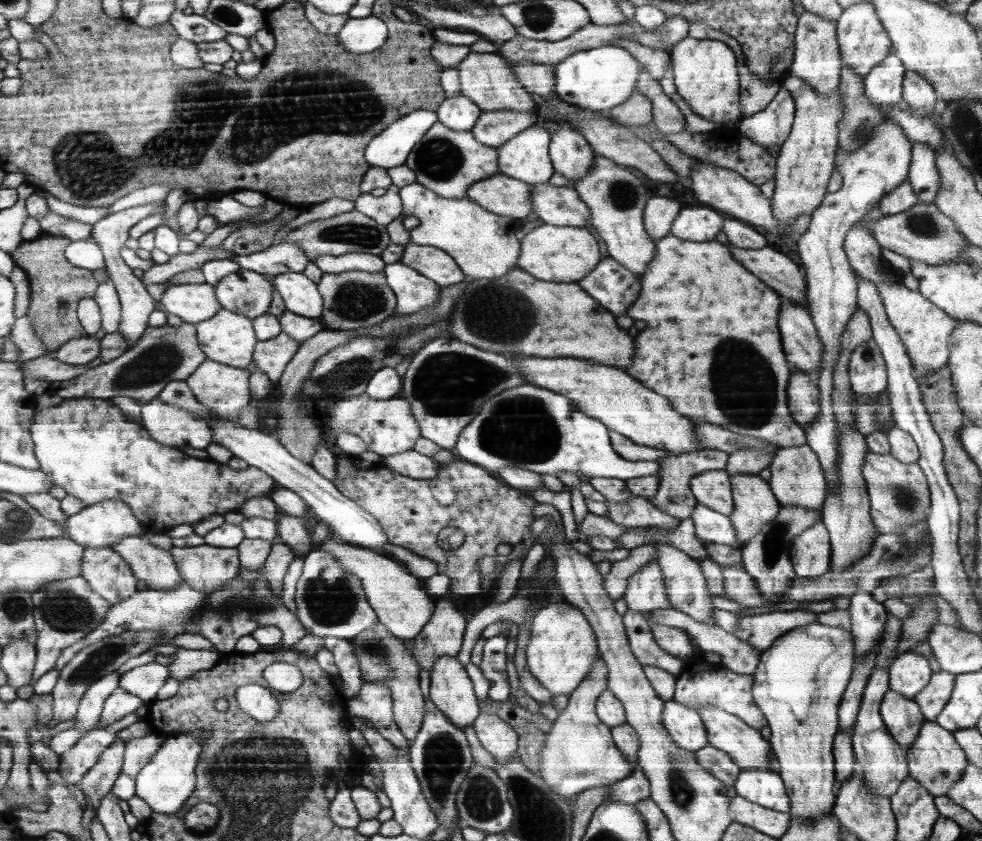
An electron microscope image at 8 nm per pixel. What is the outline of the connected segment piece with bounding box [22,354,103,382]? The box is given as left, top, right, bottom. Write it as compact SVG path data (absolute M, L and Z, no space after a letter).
M52 354L44 355L43 357L24 362L23 369L25 376L35 376L40 380L49 380L50 382L74 380L93 368L100 366L103 363L103 358L100 357L94 363L86 366L78 366L65 363Z

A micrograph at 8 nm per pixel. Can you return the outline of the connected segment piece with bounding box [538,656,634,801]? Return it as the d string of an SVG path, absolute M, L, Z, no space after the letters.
M600 656L598 662L591 668L590 675L579 684L579 688L570 694L566 708L559 711L558 718L553 721L550 732L546 735L544 749L540 751L540 773L538 775L550 786L550 790L562 796L568 801L573 794L580 794L595 787L604 787L606 784L616 783L631 776L634 765L624 757L614 738L611 736L611 728L599 720L595 706L599 696L607 690L607 682L610 678L610 670Z

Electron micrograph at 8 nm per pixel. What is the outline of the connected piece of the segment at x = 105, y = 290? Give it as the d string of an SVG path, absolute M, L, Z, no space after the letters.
M114 280L104 282L104 284L100 286L95 298L102 308L103 330L106 332L106 335L121 331L124 310Z

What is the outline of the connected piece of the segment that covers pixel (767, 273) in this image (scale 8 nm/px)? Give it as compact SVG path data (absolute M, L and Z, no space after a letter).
M769 246L759 249L732 248L732 256L736 256L744 268L752 268L756 277L770 284L782 300L806 306L806 274L784 253Z

